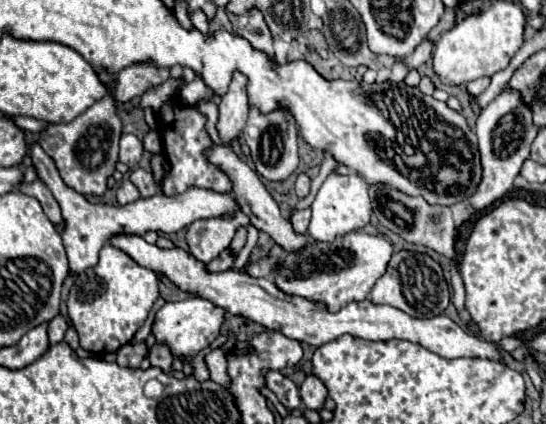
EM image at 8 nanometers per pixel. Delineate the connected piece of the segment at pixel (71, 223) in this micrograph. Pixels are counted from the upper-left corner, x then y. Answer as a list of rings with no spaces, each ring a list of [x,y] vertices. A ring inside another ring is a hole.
[[[33,143],[29,147],[31,151],[31,161],[33,167],[39,175],[39,179],[51,189],[53,197],[57,199],[61,211],[63,211],[63,219],[65,219],[65,231],[61,233],[63,237],[63,245],[69,257],[69,267],[71,273],[81,273],[83,269],[89,269],[93,265],[97,265],[97,255],[99,249],[107,243],[109,237],[117,235],[117,233],[137,233],[143,235],[145,231],[157,231],[157,233],[175,233],[183,227],[187,227],[189,223],[197,221],[197,219],[209,219],[209,217],[221,217],[221,215],[233,215],[239,207],[237,201],[233,199],[233,195],[217,195],[215,191],[201,191],[201,189],[189,189],[181,195],[175,197],[167,197],[163,193],[157,193],[153,197],[147,199],[139,199],[135,203],[123,205],[123,207],[113,207],[113,205],[103,205],[103,203],[89,203],[83,195],[79,195],[77,191],[65,187],[63,179],[59,177],[53,159],[49,159],[49,155],[45,155],[45,151]]]

